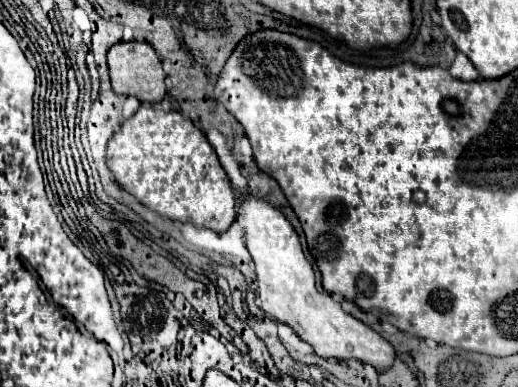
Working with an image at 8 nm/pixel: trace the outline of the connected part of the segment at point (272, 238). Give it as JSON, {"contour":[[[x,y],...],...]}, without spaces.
{"contour":[[[247,195],[239,203],[239,223],[243,225],[247,249],[255,261],[259,305],[263,311],[267,311],[275,321],[289,325],[319,357],[355,357],[347,361],[361,361],[373,365],[377,371],[387,371],[393,365],[395,349],[389,341],[345,313],[341,303],[337,303],[329,293],[319,293],[315,289],[311,263],[305,259],[299,237],[281,211],[271,207],[265,199]]]}

